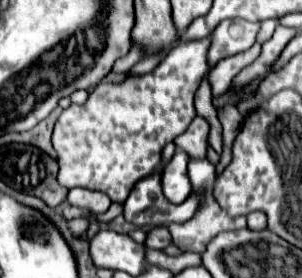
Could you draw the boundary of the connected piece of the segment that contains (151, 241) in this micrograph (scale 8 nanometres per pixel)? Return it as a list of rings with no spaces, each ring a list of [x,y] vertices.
[[[155,228],[155,230],[149,232],[149,238],[147,238],[145,244],[147,244],[147,248],[161,250],[161,248],[173,244],[173,242],[171,242],[171,234],[169,234],[167,228]]]

